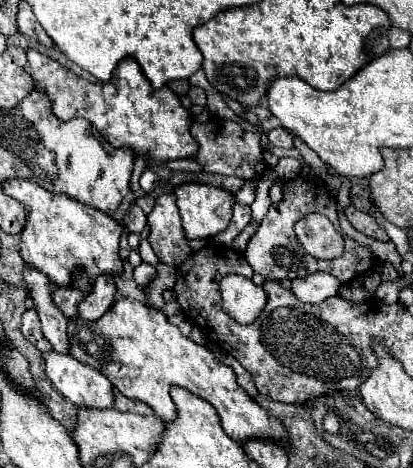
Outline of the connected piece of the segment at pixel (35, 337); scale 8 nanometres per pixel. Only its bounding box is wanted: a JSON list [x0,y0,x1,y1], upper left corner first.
[20,309,52,351]

